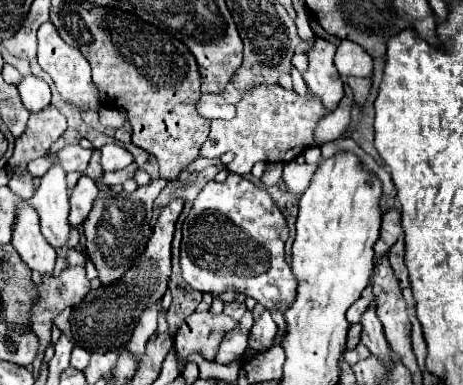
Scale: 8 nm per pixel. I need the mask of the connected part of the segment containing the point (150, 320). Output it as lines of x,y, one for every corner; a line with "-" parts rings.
159,301
157,303
151,303
141,315
139,315
139,321
135,325
135,331
133,331
133,337
131,337
131,345
129,345
129,351
137,355
137,359
143,357
145,353
145,345
149,341
149,337
153,335
153,331
157,329
157,315
159,315

